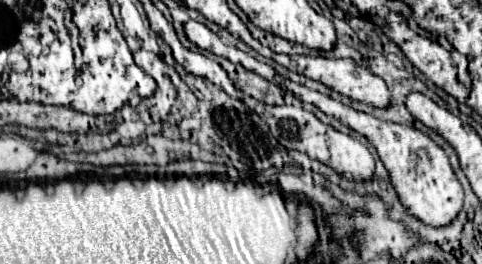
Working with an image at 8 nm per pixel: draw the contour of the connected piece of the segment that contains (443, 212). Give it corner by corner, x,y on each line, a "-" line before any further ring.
312,91
312,95
308,97
308,103
316,105
328,117
334,117
342,121
346,127
358,131
368,139
368,143
376,147
378,157
390,175
390,183
408,215
420,219
424,225
430,225
430,227
444,227
444,225
450,225
450,221
454,221
454,217
462,209
464,191
448,163
446,153
428,135
406,125
380,121
372,115
354,111
352,107
342,105
340,101
334,101
328,95
322,95
318,91

